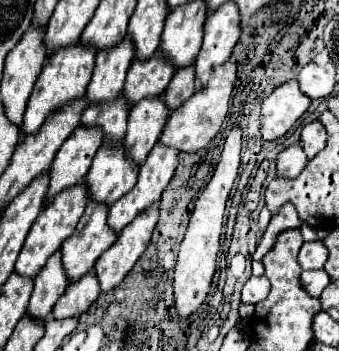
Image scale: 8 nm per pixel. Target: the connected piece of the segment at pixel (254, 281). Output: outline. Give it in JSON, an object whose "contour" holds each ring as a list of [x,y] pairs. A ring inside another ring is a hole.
{"contour":[[[252,276],[248,278],[248,282],[242,288],[242,302],[244,304],[256,304],[260,300],[264,300],[270,292],[270,282],[266,280],[266,276]]]}

